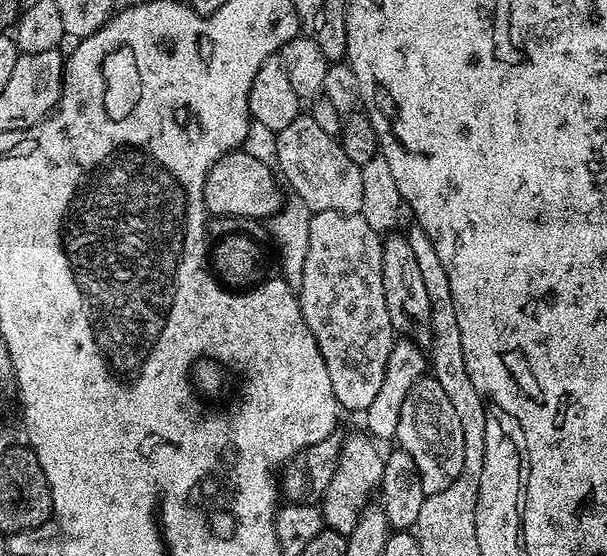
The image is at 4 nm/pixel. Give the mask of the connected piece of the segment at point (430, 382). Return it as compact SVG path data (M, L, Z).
M422 376L416 380L414 387L410 387L402 403L402 415L398 415L394 441L414 461L426 495L446 491L446 487L450 487L462 471L462 419L454 411L446 391L442 391L442 383L438 383L435 377Z

